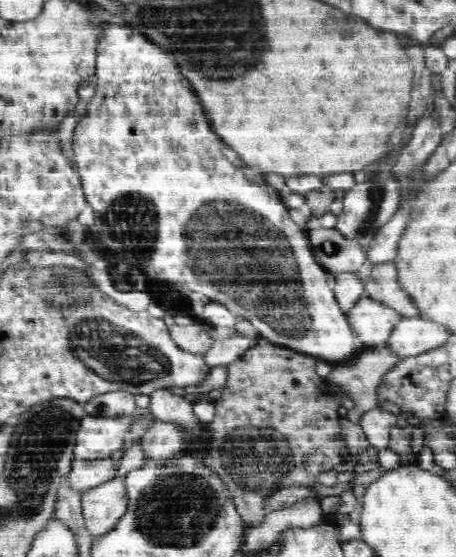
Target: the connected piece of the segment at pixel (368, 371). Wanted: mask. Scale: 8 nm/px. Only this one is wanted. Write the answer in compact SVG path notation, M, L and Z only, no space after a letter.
M385 346L378 349L369 349L369 352L363 352L357 360L353 360L349 366L341 366L331 370L331 374L327 376L327 382L331 388L337 390L337 386L347 392L347 396L355 403L353 410L346 412L347 418L351 423L359 424L365 412L377 408L381 403L377 399L377 386L381 384L381 380L385 374L399 362L401 358L395 355L389 347Z

